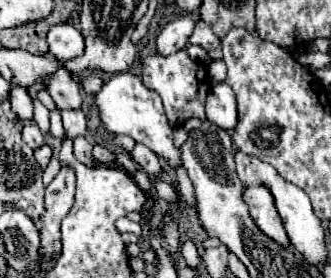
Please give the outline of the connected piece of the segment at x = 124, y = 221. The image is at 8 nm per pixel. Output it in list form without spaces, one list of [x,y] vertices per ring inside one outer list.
[[[119,218],[117,222],[115,222],[115,228],[119,230],[119,232],[133,232],[133,234],[141,234],[141,226],[139,224],[135,224],[135,222],[131,222],[129,218]]]

